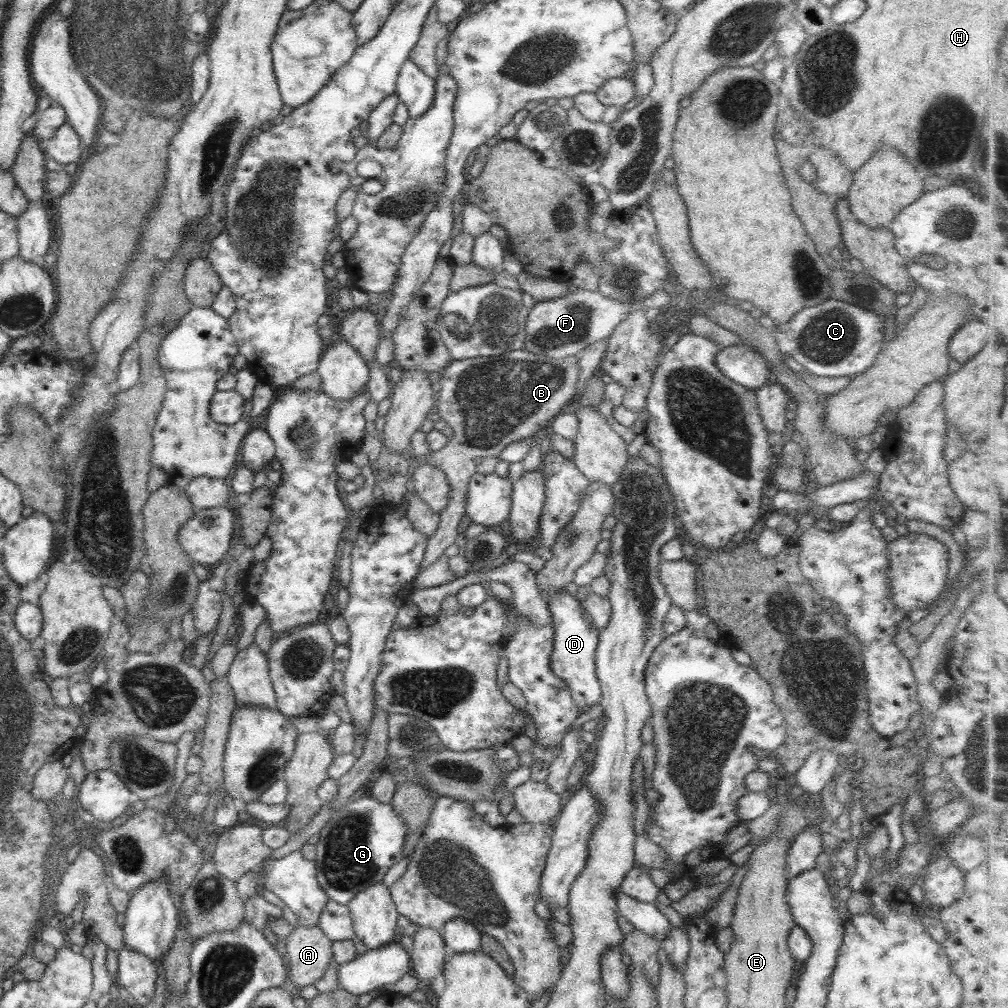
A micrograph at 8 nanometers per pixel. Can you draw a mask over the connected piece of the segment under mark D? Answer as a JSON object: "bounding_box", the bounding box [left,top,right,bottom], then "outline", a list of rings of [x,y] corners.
{"bounding_box":[546,590,602,713],"outline":[[[559,590],[558,594],[550,596],[546,602],[552,615],[551,626],[554,630],[550,670],[556,678],[560,678],[568,685],[579,712],[583,713],[602,700],[595,664],[595,650],[598,646],[600,630],[595,628],[592,618],[585,612],[581,603],[565,590]]]}

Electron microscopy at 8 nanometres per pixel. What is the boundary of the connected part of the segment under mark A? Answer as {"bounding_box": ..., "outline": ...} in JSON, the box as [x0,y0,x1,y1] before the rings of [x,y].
{"bounding_box":[285,925,333,989],"outline":[[[318,925],[291,928],[285,956],[290,989],[313,985],[324,976],[333,961],[332,943]]]}

